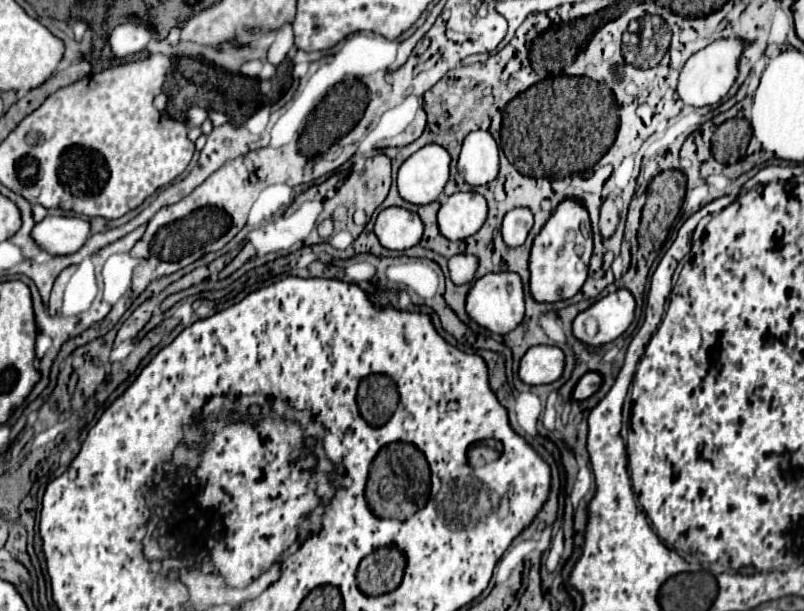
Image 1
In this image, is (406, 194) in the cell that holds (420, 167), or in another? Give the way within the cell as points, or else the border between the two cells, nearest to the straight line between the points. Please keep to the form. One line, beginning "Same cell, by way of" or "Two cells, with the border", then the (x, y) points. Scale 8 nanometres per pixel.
Same cell, by way of (410, 180)

